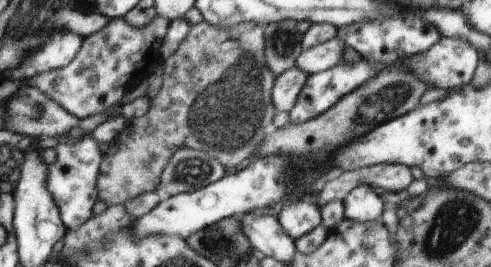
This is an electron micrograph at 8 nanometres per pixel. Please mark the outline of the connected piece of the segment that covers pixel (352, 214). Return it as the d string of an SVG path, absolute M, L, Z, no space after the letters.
M362 184L353 188L343 203L344 217L349 222L379 221L382 217L384 199L377 195L372 186Z

